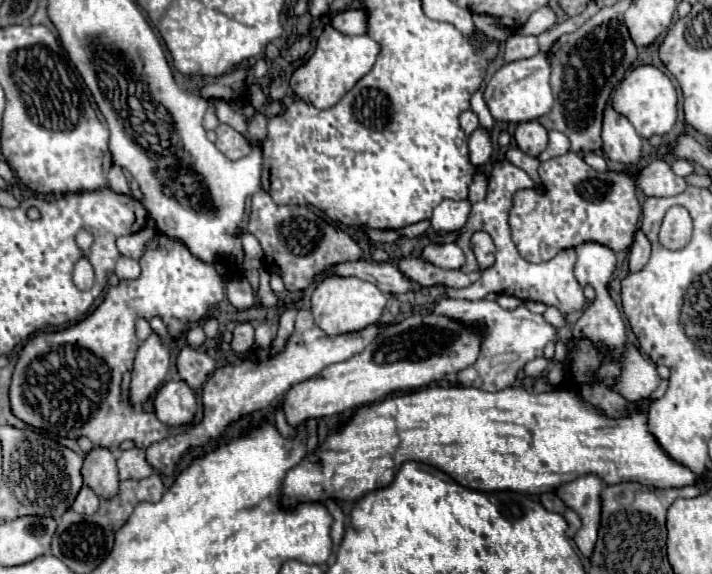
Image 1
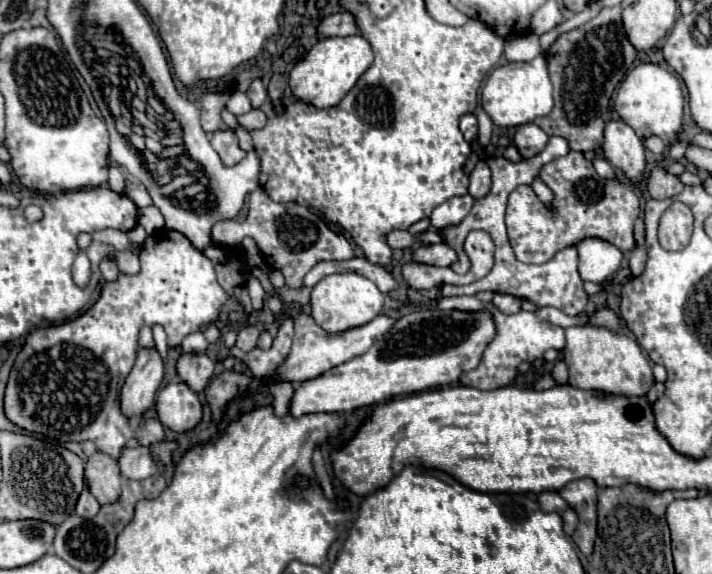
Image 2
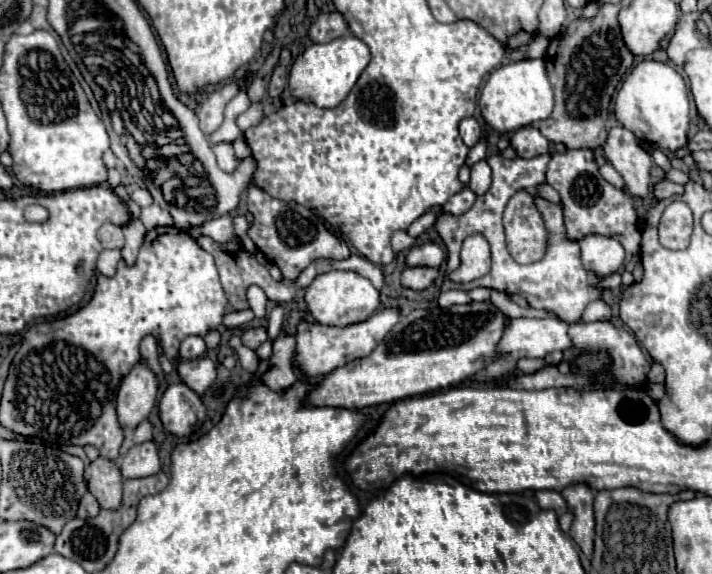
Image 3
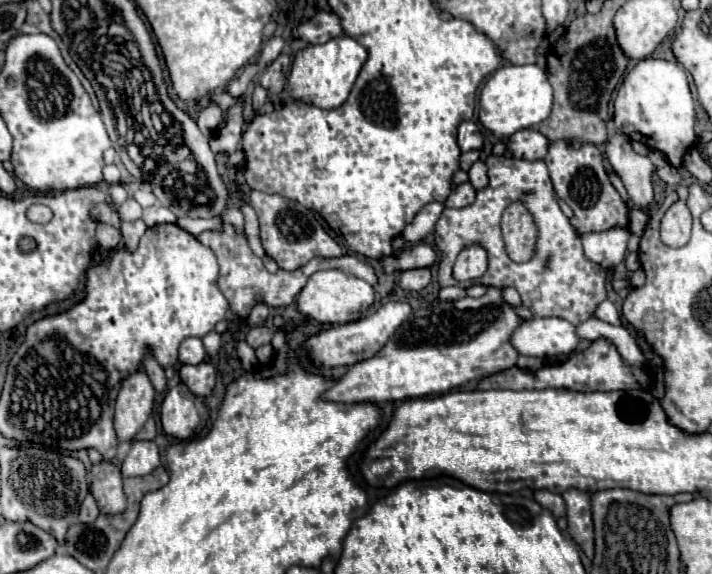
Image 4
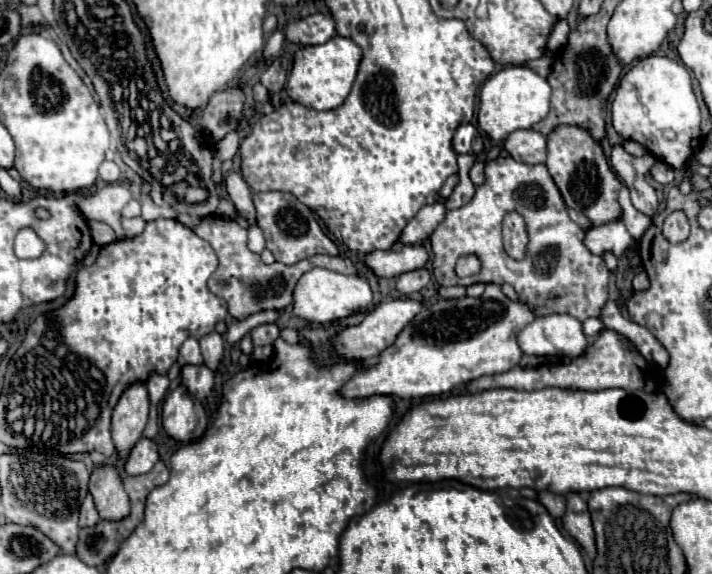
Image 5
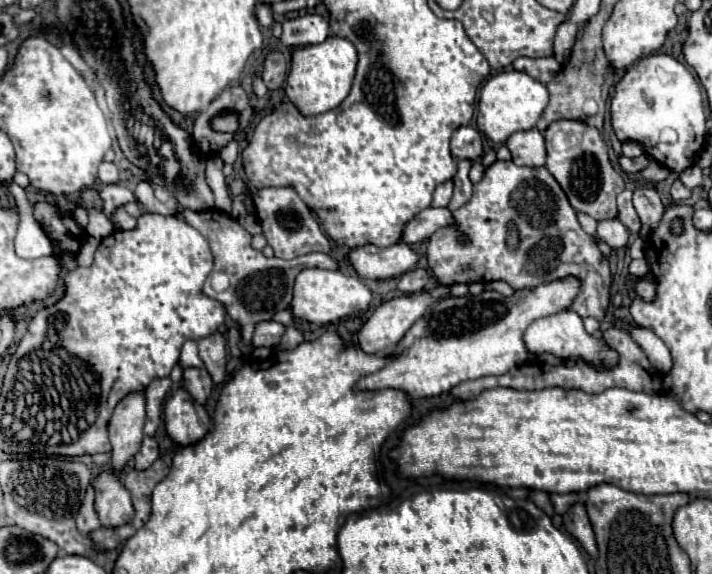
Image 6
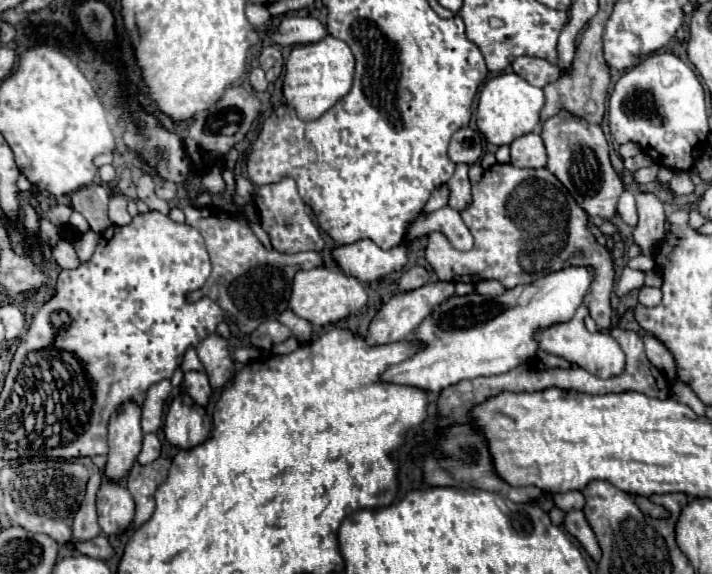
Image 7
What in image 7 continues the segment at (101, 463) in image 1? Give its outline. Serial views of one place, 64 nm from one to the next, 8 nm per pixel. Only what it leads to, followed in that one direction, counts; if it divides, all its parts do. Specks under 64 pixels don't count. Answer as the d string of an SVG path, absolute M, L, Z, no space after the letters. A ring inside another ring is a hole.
M104 482L100 486L96 508L98 508L98 524L106 536L126 532L134 520L132 494L128 492L128 488L114 482Z

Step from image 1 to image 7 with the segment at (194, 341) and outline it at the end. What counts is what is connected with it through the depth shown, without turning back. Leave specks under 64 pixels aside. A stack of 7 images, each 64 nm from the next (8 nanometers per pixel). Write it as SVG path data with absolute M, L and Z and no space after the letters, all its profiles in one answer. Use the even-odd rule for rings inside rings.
M190 348L188 352L186 352L186 356L184 356L184 362L182 362L182 366L180 366L184 372L188 372L188 370L196 370L196 372L202 372L204 370L204 366L202 366L202 362L198 360L198 356L196 356L196 350L194 348Z

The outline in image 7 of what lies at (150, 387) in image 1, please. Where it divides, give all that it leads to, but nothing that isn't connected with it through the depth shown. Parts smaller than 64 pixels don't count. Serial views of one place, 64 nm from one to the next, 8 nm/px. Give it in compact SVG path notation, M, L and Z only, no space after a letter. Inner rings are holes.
M126 402L120 410L120 414L116 412L110 418L110 426L108 426L108 460L104 466L104 480L112 480L112 482L120 482L132 468L132 464L136 462L136 456L140 454L142 448L142 430L140 430L140 408L134 402Z

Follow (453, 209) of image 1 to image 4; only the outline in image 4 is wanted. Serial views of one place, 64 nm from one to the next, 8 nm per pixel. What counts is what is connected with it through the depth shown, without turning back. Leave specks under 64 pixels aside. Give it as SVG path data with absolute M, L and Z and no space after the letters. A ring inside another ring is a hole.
M464 182L464 184L456 186L456 188L450 192L450 196L448 196L448 200L444 202L444 206L446 206L446 208L464 208L464 206L470 206L470 204L474 202L474 198L476 198L476 190L472 188L470 182Z

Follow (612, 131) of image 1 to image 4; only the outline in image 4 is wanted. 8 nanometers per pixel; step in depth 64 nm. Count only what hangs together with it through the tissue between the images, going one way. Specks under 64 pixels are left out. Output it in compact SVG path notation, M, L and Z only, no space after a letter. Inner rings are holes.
M614 134L606 142L606 156L612 170L622 178L634 206L648 208L654 200L652 160L648 156L638 156L630 146L630 138L624 134Z

